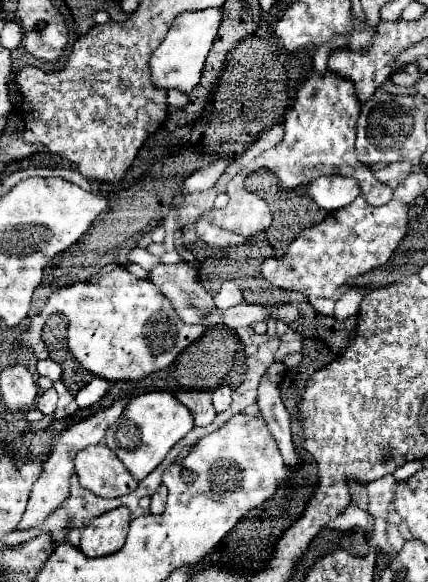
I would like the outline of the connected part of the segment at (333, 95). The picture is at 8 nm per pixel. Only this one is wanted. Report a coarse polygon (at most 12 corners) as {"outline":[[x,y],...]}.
{"outline":[[315,73],[253,146],[279,181],[355,177],[371,205],[393,189],[357,161],[361,103],[349,79]]}

